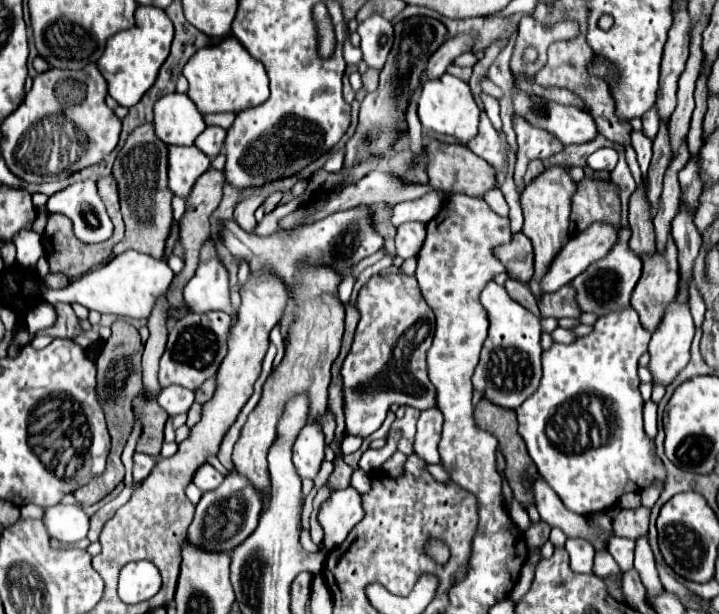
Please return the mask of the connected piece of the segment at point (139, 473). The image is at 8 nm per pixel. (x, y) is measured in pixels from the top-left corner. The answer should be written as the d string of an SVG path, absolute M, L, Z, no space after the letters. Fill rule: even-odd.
M134 453L132 455L132 463L134 463L134 467L132 467L134 481L142 481L142 479L146 479L150 475L156 459L148 457L148 455L142 455L142 453Z

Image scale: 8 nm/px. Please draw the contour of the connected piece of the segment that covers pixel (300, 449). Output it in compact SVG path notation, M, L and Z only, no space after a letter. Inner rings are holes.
M312 423L312 425L306 425L298 439L296 439L296 445L294 445L294 465L298 469L298 475L304 479L304 477L310 477L314 479L320 471L320 463L324 459L324 449L326 449L326 441L324 441L324 433L322 429Z

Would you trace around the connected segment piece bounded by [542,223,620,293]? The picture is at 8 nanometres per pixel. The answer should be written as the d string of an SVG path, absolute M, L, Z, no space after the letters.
M592 223L586 231L582 231L582 235L572 237L550 265L550 271L544 275L542 291L558 291L592 263L604 259L610 247L618 241L618 231L620 229L614 225L610 227L610 223Z

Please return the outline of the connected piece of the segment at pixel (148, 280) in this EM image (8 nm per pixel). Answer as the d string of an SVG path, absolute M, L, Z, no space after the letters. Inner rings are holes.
M126 251L122 255L116 255L106 265L70 281L70 285L64 289L44 291L44 299L52 305L80 303L86 309L98 311L98 313L110 313L110 315L130 317L130 319L148 319L156 299L160 295L166 295L172 279L174 279L174 273L170 271L164 259L154 259L138 251Z

